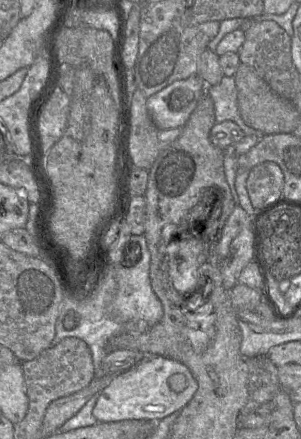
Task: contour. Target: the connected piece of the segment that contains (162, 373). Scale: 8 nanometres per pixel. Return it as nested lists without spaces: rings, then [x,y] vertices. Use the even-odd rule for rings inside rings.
[[[147,356],[129,370],[115,375],[99,394],[92,414],[98,422],[145,420],[157,422],[180,412],[193,398],[197,380],[183,363],[163,356]]]

